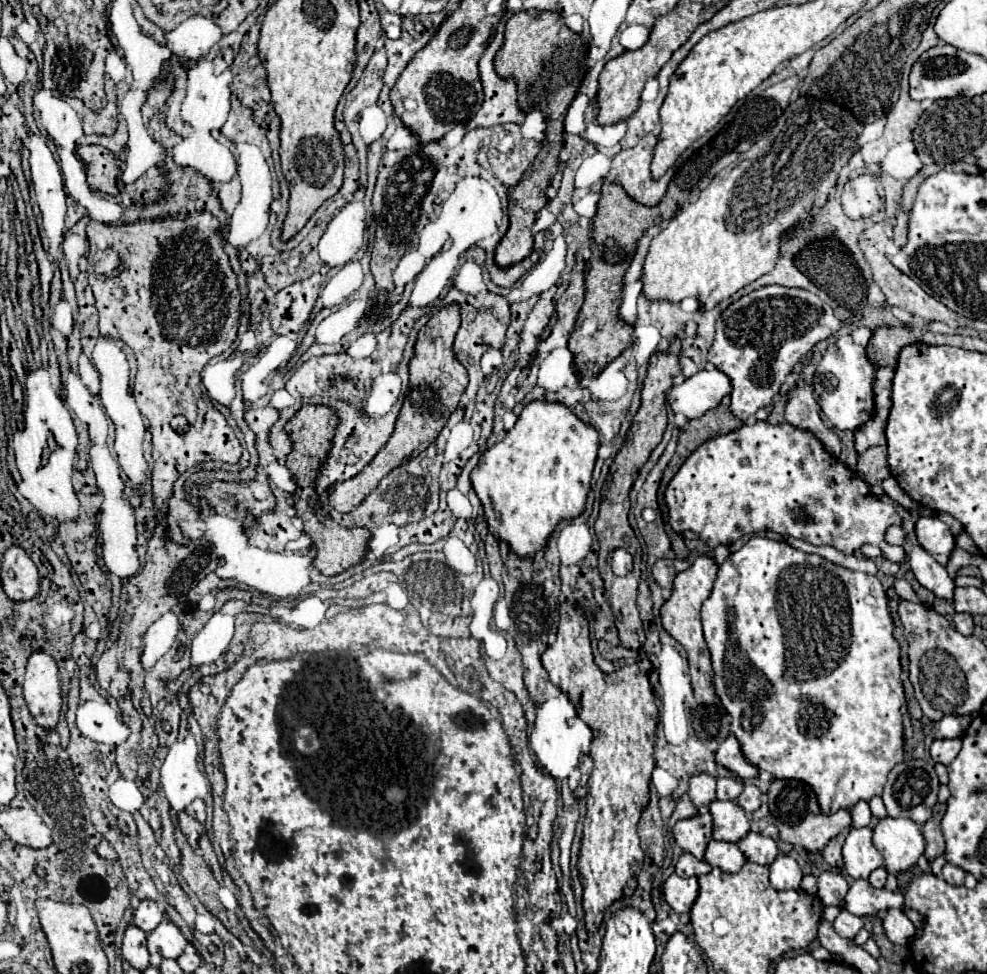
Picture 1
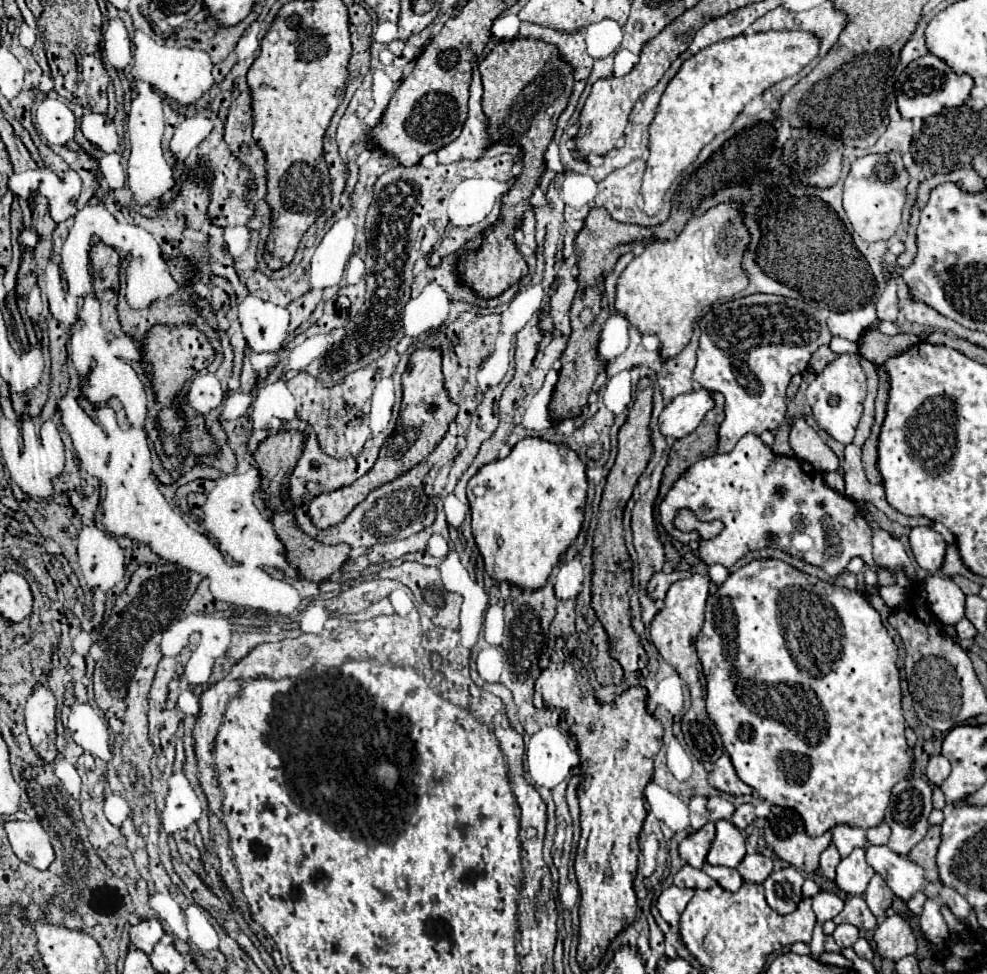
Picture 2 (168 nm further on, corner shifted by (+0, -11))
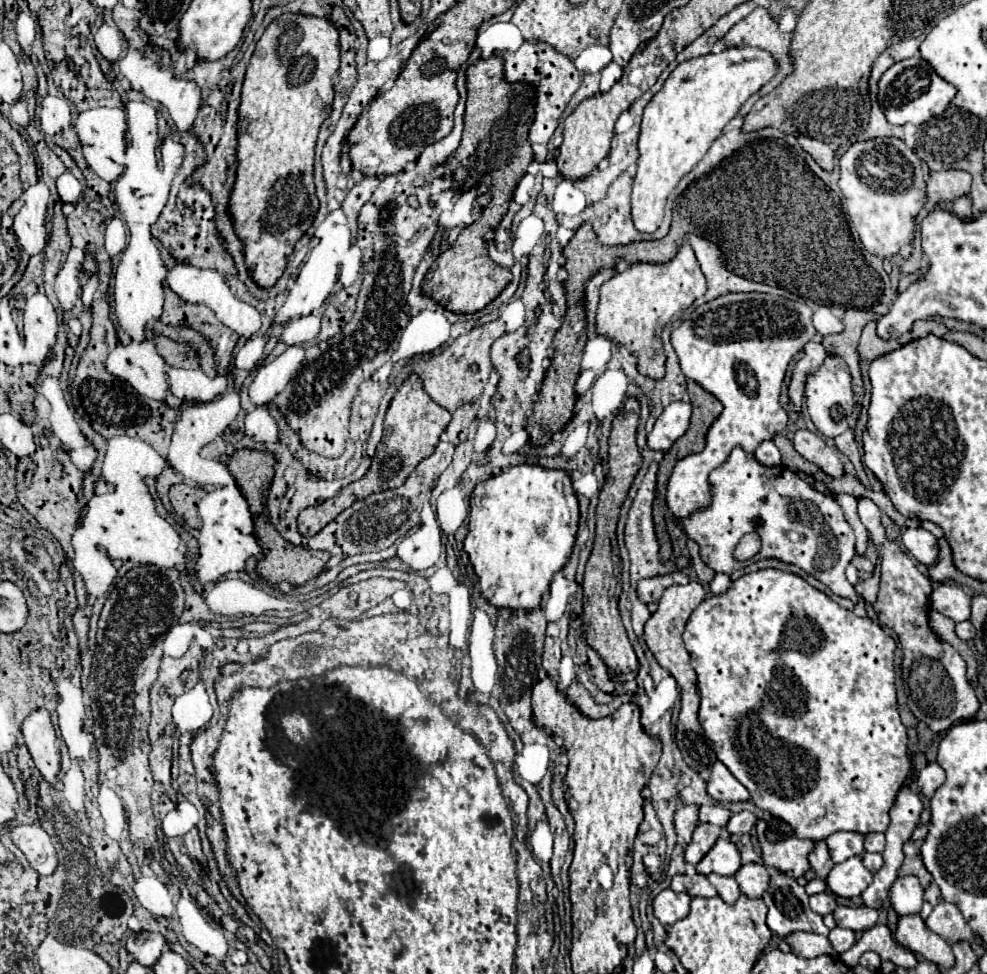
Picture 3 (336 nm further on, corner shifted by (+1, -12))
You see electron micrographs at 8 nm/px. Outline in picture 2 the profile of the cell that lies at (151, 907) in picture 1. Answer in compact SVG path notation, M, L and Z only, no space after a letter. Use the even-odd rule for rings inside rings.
M147 918L147 920L141 920L139 924L131 926L129 930L129 936L131 936L131 942L143 950L145 954L151 954L155 944L161 940L163 936L163 928L161 928L161 922L157 918Z

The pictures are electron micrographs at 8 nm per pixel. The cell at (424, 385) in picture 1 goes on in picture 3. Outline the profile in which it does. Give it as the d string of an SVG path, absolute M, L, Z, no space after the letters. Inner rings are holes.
M410 375L390 401L390 407L384 419L384 437L380 441L380 447L376 447L376 455L372 459L372 467L368 469L368 473L360 481L350 483L346 489L340 489L336 497L324 501L322 505L304 509L298 515L300 535L304 537L316 535L326 523L330 523L336 515L340 515L346 507L350 507L358 499L366 499L372 493L400 487L406 481L406 477L416 469L416 465L434 453L440 441L440 433L446 429L448 423L450 423L450 413L430 399L418 375Z

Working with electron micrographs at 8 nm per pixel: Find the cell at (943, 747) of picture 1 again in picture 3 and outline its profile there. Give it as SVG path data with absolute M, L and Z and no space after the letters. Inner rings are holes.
M928 763L918 775L918 787L924 797L932 797L938 787L944 785L944 769L938 763Z

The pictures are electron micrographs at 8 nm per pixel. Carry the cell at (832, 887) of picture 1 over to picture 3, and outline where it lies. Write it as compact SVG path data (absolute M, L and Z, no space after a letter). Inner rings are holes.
M818 893L818 895L810 895L810 909L818 915L828 915L836 909L836 901L832 895L828 893Z

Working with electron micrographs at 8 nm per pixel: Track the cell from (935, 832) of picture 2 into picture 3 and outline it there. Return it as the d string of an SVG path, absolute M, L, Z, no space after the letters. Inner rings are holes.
M908 841L904 843L904 863L898 869L898 875L916 875L920 879L920 885L926 889L932 881L932 875L926 871L922 859L920 859L920 845L922 841Z

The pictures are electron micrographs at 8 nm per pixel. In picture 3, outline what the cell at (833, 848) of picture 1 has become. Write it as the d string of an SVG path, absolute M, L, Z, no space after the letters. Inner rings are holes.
M816 841L814 843L814 849L810 851L808 855L808 861L810 861L810 867L814 869L814 873L820 877L820 879L826 879L826 875L830 873L830 869L834 867L830 855L828 855L828 847L824 841Z

